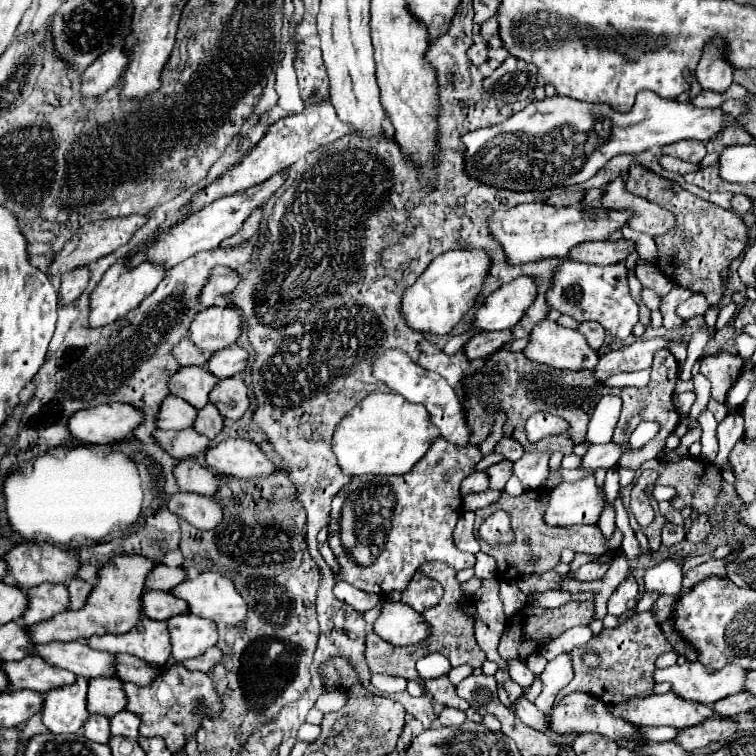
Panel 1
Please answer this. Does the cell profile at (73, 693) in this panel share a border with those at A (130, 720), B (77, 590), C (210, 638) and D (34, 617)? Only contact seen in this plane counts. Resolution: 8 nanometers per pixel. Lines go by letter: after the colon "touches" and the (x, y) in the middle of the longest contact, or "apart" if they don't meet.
A: apart
B: apart
C: apart
D: apart

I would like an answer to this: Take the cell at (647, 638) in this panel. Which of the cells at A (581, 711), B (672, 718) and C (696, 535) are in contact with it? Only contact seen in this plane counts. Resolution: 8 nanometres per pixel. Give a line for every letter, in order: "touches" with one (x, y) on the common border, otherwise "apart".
A: touches (580, 691)
B: touches (631, 699)
C: apart

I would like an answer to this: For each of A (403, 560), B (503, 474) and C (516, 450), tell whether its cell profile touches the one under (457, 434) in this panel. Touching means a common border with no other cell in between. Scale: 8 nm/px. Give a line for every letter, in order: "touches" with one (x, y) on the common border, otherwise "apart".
A: touches (453, 443)
B: apart
C: apart

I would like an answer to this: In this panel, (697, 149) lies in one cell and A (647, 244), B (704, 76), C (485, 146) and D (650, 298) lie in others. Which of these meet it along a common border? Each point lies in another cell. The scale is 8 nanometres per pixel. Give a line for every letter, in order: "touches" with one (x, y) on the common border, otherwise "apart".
A: apart
B: apart
C: touches (683, 140)
D: apart

